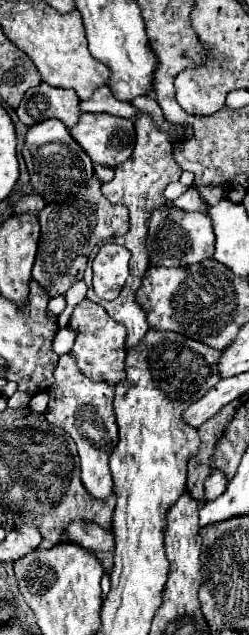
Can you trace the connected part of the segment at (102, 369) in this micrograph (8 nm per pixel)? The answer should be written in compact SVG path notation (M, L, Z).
M84 299L70 317L70 327L76 331L76 343L72 353L80 371L92 381L106 381L112 387L126 377L124 373L124 355L126 355L126 329L124 325L116 323L108 313L88 299Z

